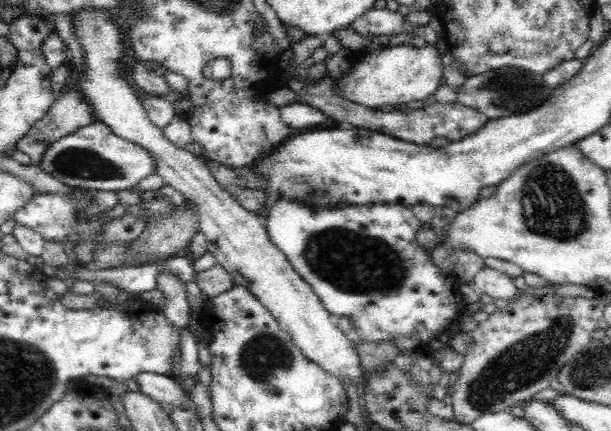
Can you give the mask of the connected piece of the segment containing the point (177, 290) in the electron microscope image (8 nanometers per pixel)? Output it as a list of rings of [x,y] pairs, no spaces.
[[[175,275],[158,276],[158,288],[165,293],[166,305],[163,314],[165,319],[169,321],[169,325],[179,331],[185,327],[189,322],[189,305],[187,305],[187,298],[185,297],[185,285],[175,277]]]

